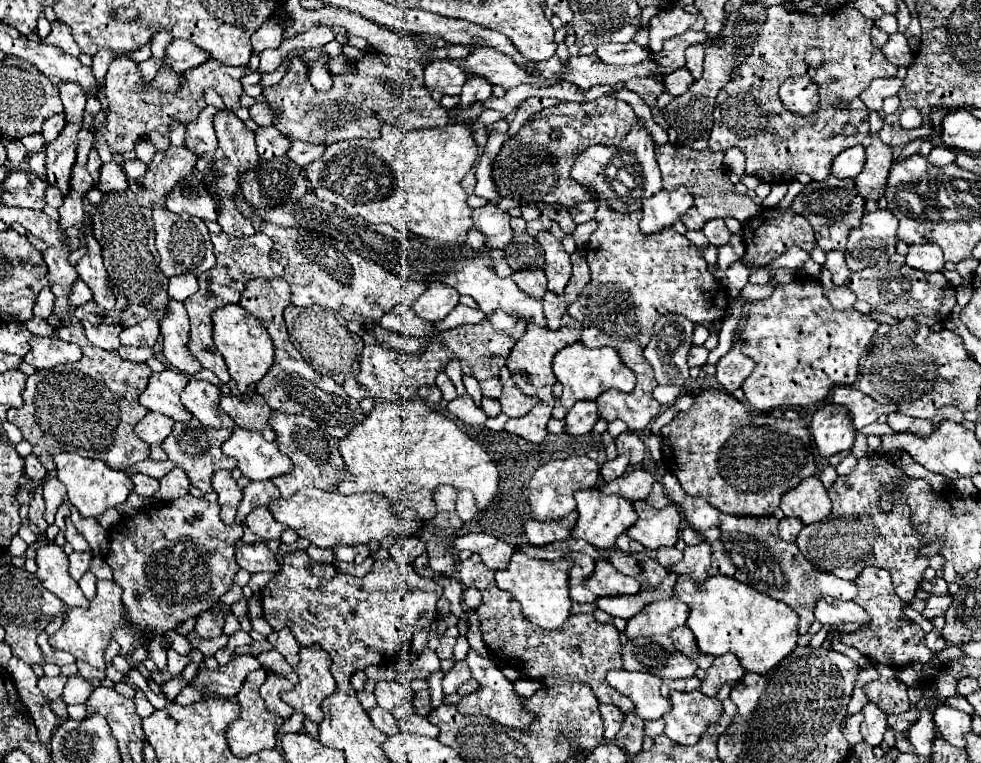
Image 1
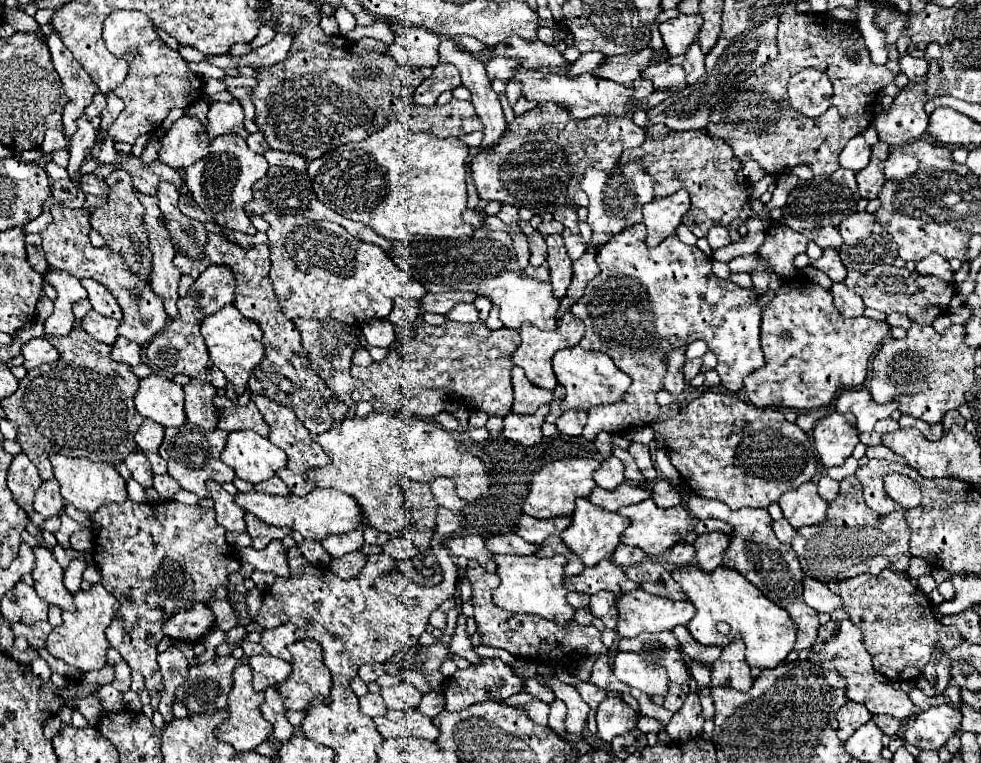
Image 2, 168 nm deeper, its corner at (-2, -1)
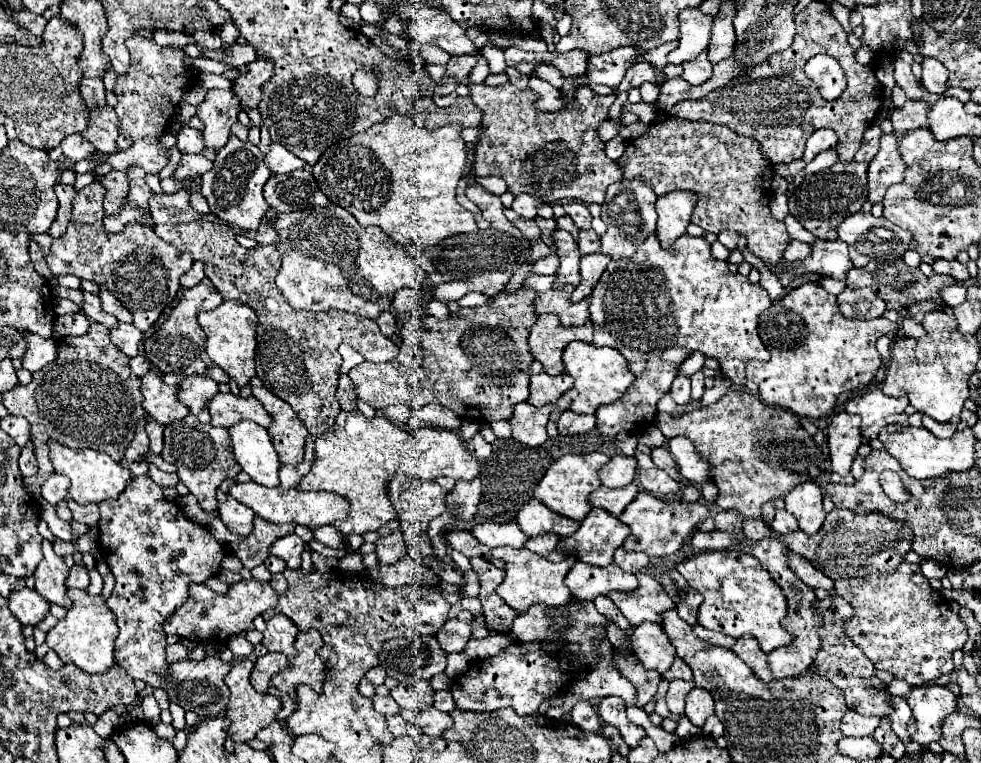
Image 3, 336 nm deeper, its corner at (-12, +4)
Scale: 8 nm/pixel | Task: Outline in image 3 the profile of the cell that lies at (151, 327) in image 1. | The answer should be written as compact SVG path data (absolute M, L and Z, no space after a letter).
M101 184L84 186L72 200L72 218L66 232L52 242L46 256L48 268L54 276L54 286L60 276L74 274L80 280L92 280L106 286L134 316L134 326L140 332L148 332L156 320L162 316L164 308L170 306L180 288L180 276L192 266L192 256L182 254L164 240L160 240L154 230L142 224L126 224L122 232L110 236L104 232L105 215L103 202L106 190Z

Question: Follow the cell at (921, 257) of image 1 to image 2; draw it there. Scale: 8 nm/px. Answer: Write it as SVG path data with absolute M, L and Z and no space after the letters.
M936 253L928 255L920 263L916 263L916 271L920 275L936 275L942 281L954 281L954 271L950 269L950 263L944 257L938 257Z

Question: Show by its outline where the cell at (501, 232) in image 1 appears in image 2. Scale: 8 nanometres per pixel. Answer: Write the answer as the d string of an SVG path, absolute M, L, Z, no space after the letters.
M502 205L498 217L500 217L506 225L510 225L510 227L516 227L518 221L520 221L520 217L518 217L518 207L514 207L514 205Z

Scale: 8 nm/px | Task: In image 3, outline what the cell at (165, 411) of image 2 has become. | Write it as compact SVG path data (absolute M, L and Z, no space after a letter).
M154 372L142 376L142 394L144 394L144 410L160 424L170 424L188 416L188 408L180 404L176 392L178 386L168 386Z

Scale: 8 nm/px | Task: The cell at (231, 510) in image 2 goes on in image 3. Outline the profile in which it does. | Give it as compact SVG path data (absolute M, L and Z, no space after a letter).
M218 490L218 512L222 522L232 534L248 536L254 528L254 512L248 510L244 504L234 500L230 494Z

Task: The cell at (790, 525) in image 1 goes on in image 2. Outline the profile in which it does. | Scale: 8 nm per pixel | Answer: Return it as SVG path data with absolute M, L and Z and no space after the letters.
M786 519L772 521L772 529L774 529L776 537L780 539L780 543L784 543L784 545L790 545L790 541L792 541L794 535L796 535L796 529L794 529Z

